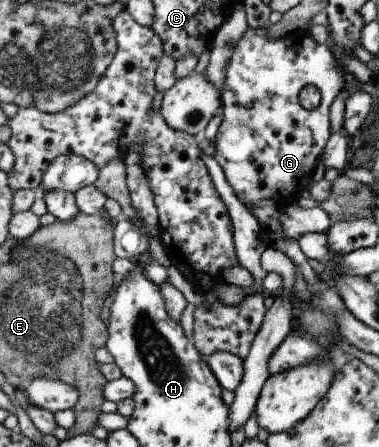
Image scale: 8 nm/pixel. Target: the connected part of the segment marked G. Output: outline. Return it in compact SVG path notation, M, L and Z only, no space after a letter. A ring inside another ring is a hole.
M247 27L227 60L223 72L225 80L220 92L222 117L214 140L213 158L223 170L227 184L233 188L235 198L245 208L251 208L263 198L299 196L309 186L313 168L331 134L329 109L332 100L341 94L345 80L335 64L329 45L318 44L306 30L292 32L277 40L269 40L264 33L265 28ZM307 84L313 84L320 94L319 104L313 110L301 107L297 99L301 88Z

